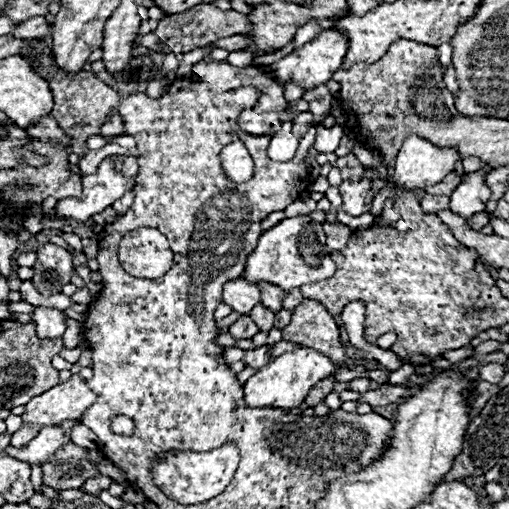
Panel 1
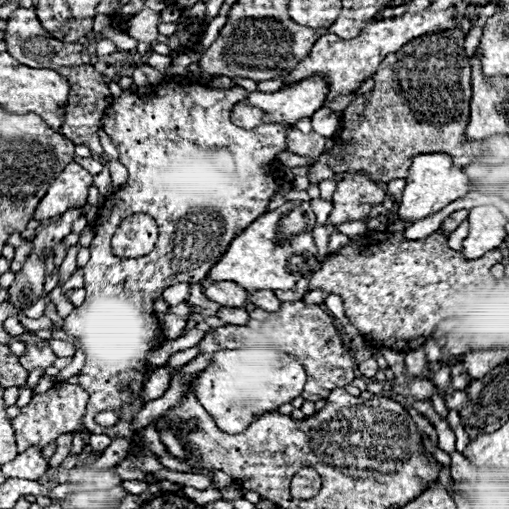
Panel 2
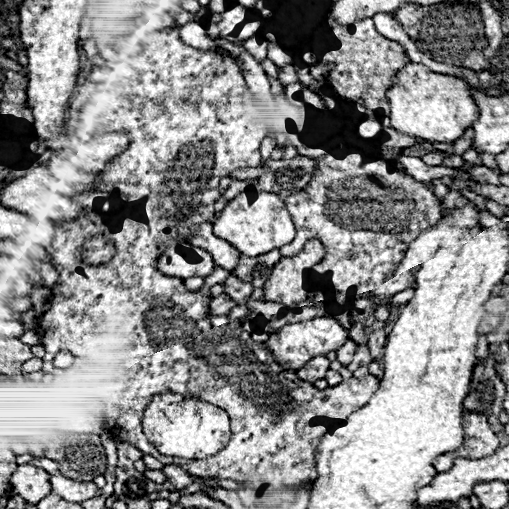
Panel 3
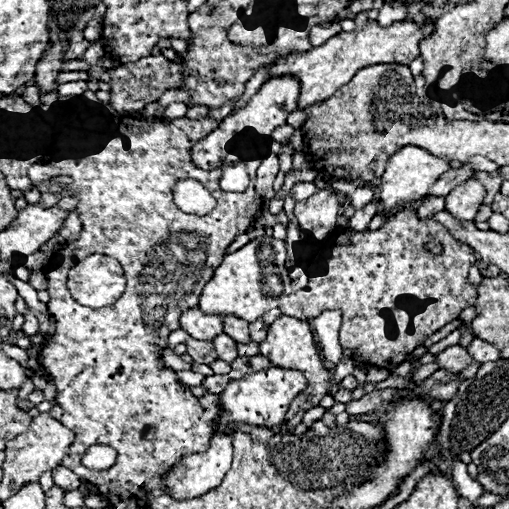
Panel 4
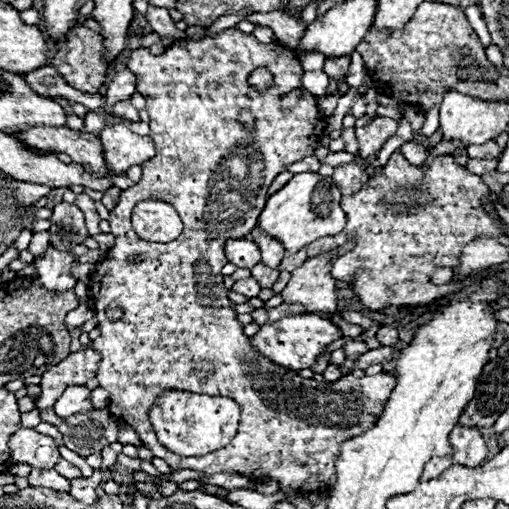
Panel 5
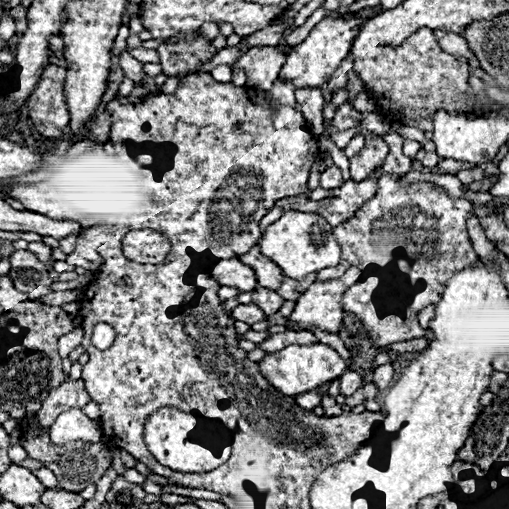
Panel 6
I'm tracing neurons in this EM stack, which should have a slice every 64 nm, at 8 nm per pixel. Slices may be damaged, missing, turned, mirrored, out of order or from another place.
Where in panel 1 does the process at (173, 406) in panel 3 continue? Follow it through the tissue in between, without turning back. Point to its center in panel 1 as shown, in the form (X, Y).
(188, 479)

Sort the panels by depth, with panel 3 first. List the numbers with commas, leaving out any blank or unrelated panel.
3, 6, 5, 1, 4, 2

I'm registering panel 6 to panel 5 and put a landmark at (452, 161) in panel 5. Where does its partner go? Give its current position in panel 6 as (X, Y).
(443, 186)

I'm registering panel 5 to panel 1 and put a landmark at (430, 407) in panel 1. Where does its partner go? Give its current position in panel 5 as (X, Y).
(441, 351)

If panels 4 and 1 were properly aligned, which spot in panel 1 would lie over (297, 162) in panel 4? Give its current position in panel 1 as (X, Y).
(328, 128)

